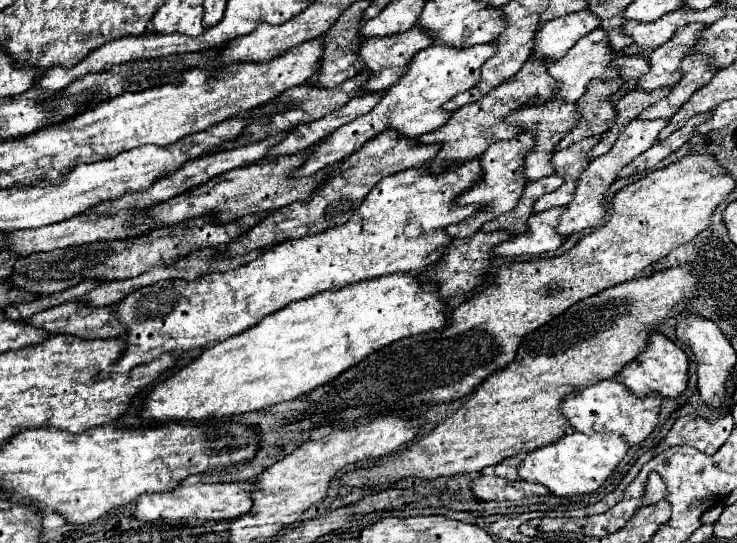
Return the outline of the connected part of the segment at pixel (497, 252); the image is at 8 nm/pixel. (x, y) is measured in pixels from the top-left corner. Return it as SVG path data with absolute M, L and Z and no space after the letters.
M550 208L542 214L532 214L528 218L526 232L492 248L492 256L540 256L544 252L556 250L564 242L564 236L554 232L560 214L560 208Z

